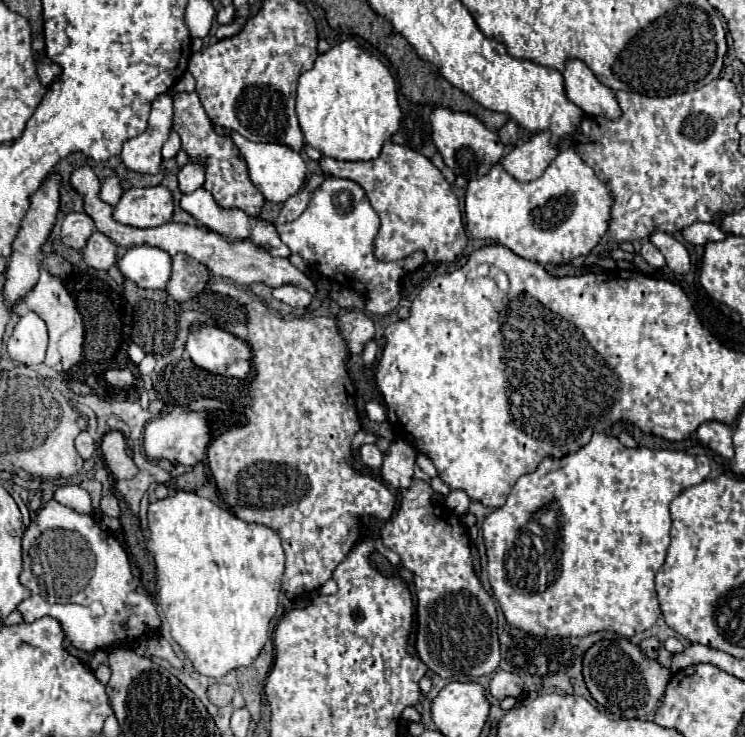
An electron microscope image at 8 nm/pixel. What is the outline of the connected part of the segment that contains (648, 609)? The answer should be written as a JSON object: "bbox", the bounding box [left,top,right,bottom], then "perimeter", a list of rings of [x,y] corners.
{"bbox":[483,432,709,636],"perimeter":[[[595,432],[589,440],[589,444],[581,446],[577,452],[567,454],[563,458],[545,458],[535,472],[525,474],[517,480],[511,494],[507,496],[507,502],[491,512],[487,516],[487,524],[483,524],[483,540],[487,548],[489,558],[489,582],[493,588],[493,594],[511,626],[517,626],[519,630],[525,630],[527,634],[537,636],[585,636],[593,632],[615,632],[619,636],[635,636],[647,628],[651,628],[659,614],[659,602],[655,592],[655,574],[663,566],[665,552],[669,546],[669,530],[671,530],[671,514],[669,504],[673,498],[677,498],[683,490],[689,486],[701,484],[709,474],[709,458],[699,454],[691,456],[685,452],[671,452],[671,450],[649,450],[649,448],[625,448],[615,436],[609,436],[605,432]]]}

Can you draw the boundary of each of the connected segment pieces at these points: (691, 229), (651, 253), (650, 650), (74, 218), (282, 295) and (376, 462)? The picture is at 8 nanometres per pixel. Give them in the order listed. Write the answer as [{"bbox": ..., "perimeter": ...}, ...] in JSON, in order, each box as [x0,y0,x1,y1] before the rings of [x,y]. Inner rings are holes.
[{"bbox":[681,222,727,246],"perimeter":[[[695,222],[693,226],[685,226],[685,230],[681,230],[683,238],[695,246],[703,246],[709,240],[723,240],[727,234],[723,234],[715,224],[703,224],[703,222]]]},{"bbox":[641,240,665,268],"perimeter":[[[645,240],[643,244],[641,244],[641,256],[649,262],[649,266],[653,266],[653,268],[663,268],[665,266],[665,258],[663,258],[663,254],[649,242],[649,240]]]},{"bbox":[639,638,659,658],"perimeter":[[[647,638],[647,640],[643,640],[641,644],[639,644],[639,648],[649,656],[649,658],[657,658],[657,648],[659,648],[659,638]]]},{"bbox":[61,214,93,250],"perimeter":[[[67,214],[61,226],[61,240],[73,250],[81,250],[93,234],[93,220],[85,214]]]},{"bbox":[273,284,311,308],"perimeter":[[[285,284],[285,286],[279,286],[279,288],[273,288],[273,296],[293,308],[307,308],[311,304],[311,294],[299,286],[293,286],[293,284]]]},{"bbox":[359,444,385,470],"perimeter":[[[363,444],[359,448],[359,456],[361,456],[361,462],[373,470],[379,470],[381,468],[381,462],[385,458],[385,454],[375,446],[375,444]]]}]

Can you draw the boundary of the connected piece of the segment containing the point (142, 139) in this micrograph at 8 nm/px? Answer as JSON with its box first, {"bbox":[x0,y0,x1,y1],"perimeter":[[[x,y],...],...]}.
{"bbox":[121,94,173,174],"perimeter":[[[161,94],[149,116],[149,126],[143,134],[129,138],[123,144],[121,160],[129,170],[143,174],[157,174],[161,166],[161,146],[167,142],[173,120],[173,102],[169,94]]]}

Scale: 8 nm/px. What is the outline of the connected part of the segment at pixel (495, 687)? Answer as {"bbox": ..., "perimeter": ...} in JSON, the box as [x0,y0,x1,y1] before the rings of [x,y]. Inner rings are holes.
{"bbox":[489,672,523,700],"perimeter":[[[495,672],[491,676],[491,682],[489,682],[489,692],[493,698],[497,700],[503,700],[507,696],[521,696],[523,694],[523,682],[521,678],[517,678],[517,674],[511,674],[511,672]]]}

